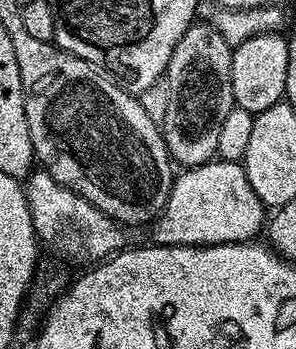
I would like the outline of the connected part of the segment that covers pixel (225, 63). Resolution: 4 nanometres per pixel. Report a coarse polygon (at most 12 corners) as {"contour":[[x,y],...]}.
{"contour":[[212,23],[179,38],[165,146],[178,165],[217,156],[235,107],[233,48]]}

